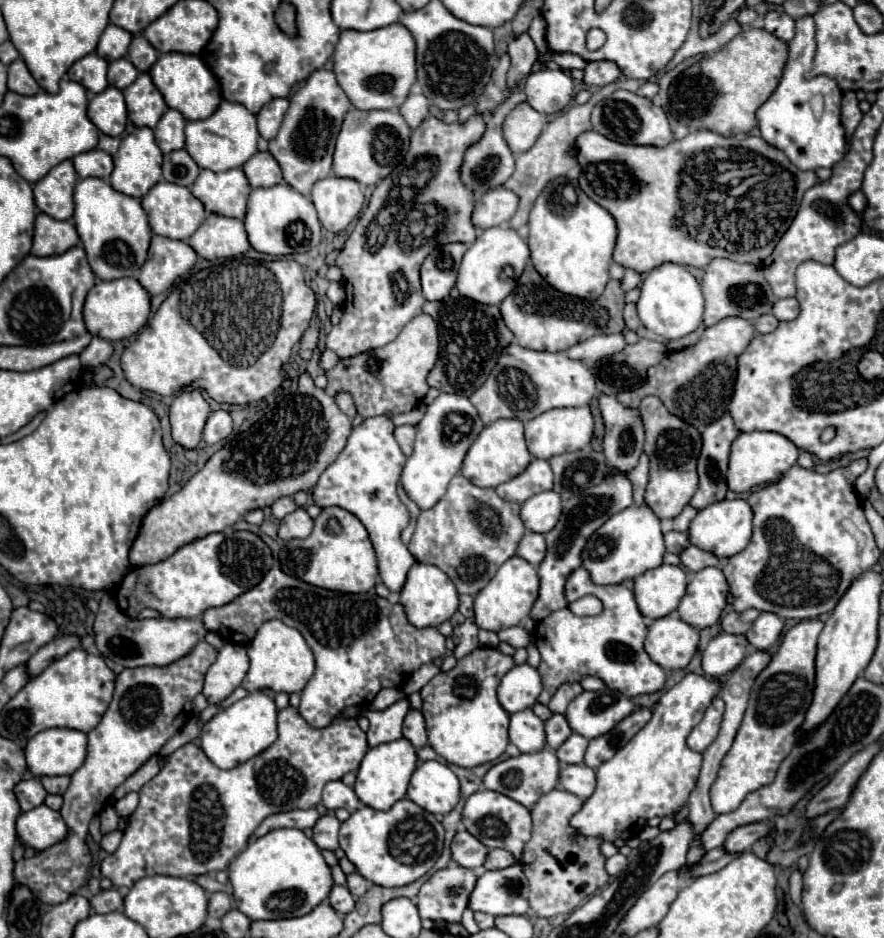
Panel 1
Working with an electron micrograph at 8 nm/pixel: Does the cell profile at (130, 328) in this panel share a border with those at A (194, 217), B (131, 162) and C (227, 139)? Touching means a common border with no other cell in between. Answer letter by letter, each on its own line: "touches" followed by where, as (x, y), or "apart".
A: apart
B: apart
C: apart

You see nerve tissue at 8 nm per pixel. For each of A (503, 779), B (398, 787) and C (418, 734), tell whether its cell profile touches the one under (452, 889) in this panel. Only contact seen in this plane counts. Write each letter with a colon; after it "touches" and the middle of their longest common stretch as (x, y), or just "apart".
A: apart
B: apart
C: apart

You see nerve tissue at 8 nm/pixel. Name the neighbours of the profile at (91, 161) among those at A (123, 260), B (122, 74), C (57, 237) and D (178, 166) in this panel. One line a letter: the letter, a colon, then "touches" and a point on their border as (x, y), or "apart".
A: touches (94, 176)
B: apart
C: apart
D: apart

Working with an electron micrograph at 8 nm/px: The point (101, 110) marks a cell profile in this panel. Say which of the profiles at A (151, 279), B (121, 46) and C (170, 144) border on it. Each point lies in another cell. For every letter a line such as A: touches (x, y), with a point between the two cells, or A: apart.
A: apart
B: apart
C: apart

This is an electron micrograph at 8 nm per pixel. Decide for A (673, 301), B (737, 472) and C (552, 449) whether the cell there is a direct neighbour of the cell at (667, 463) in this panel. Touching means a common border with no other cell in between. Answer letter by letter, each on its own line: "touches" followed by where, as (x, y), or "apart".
A: apart
B: apart
C: apart

